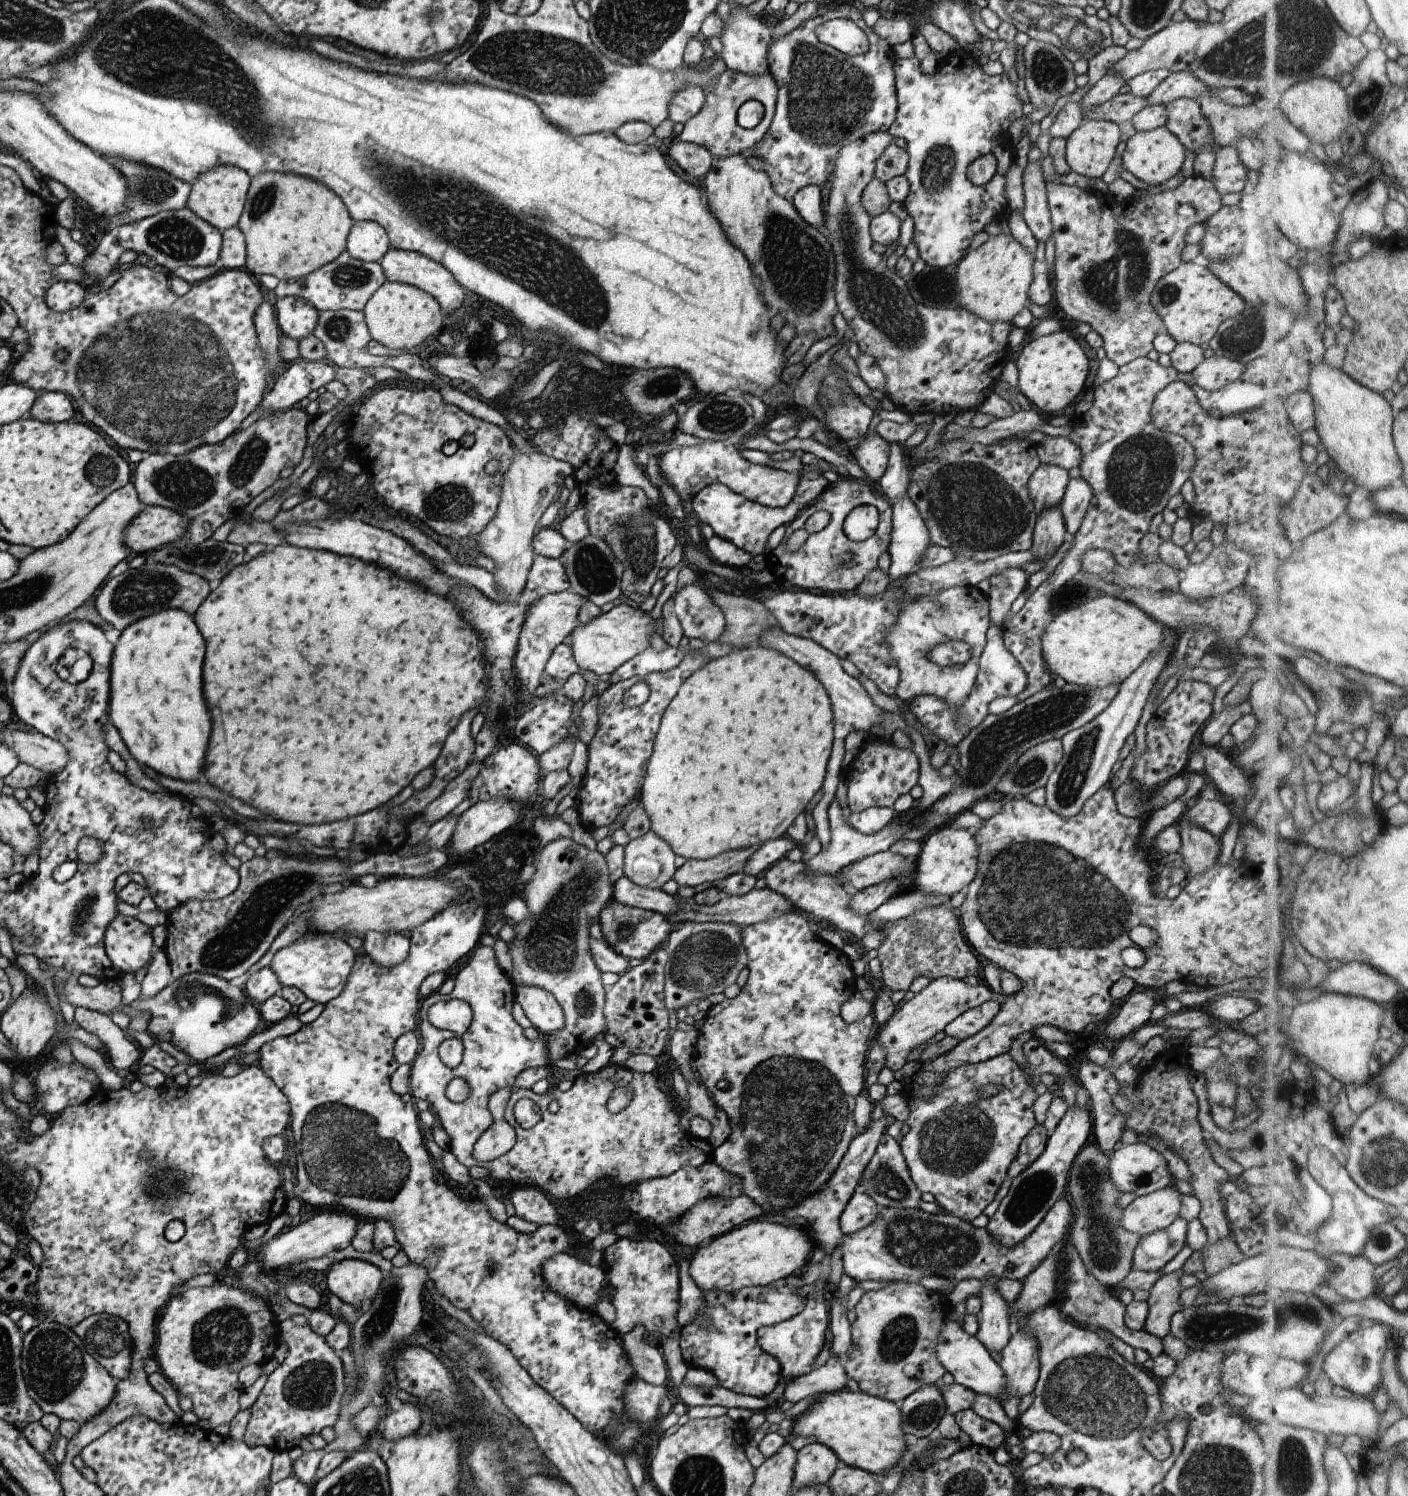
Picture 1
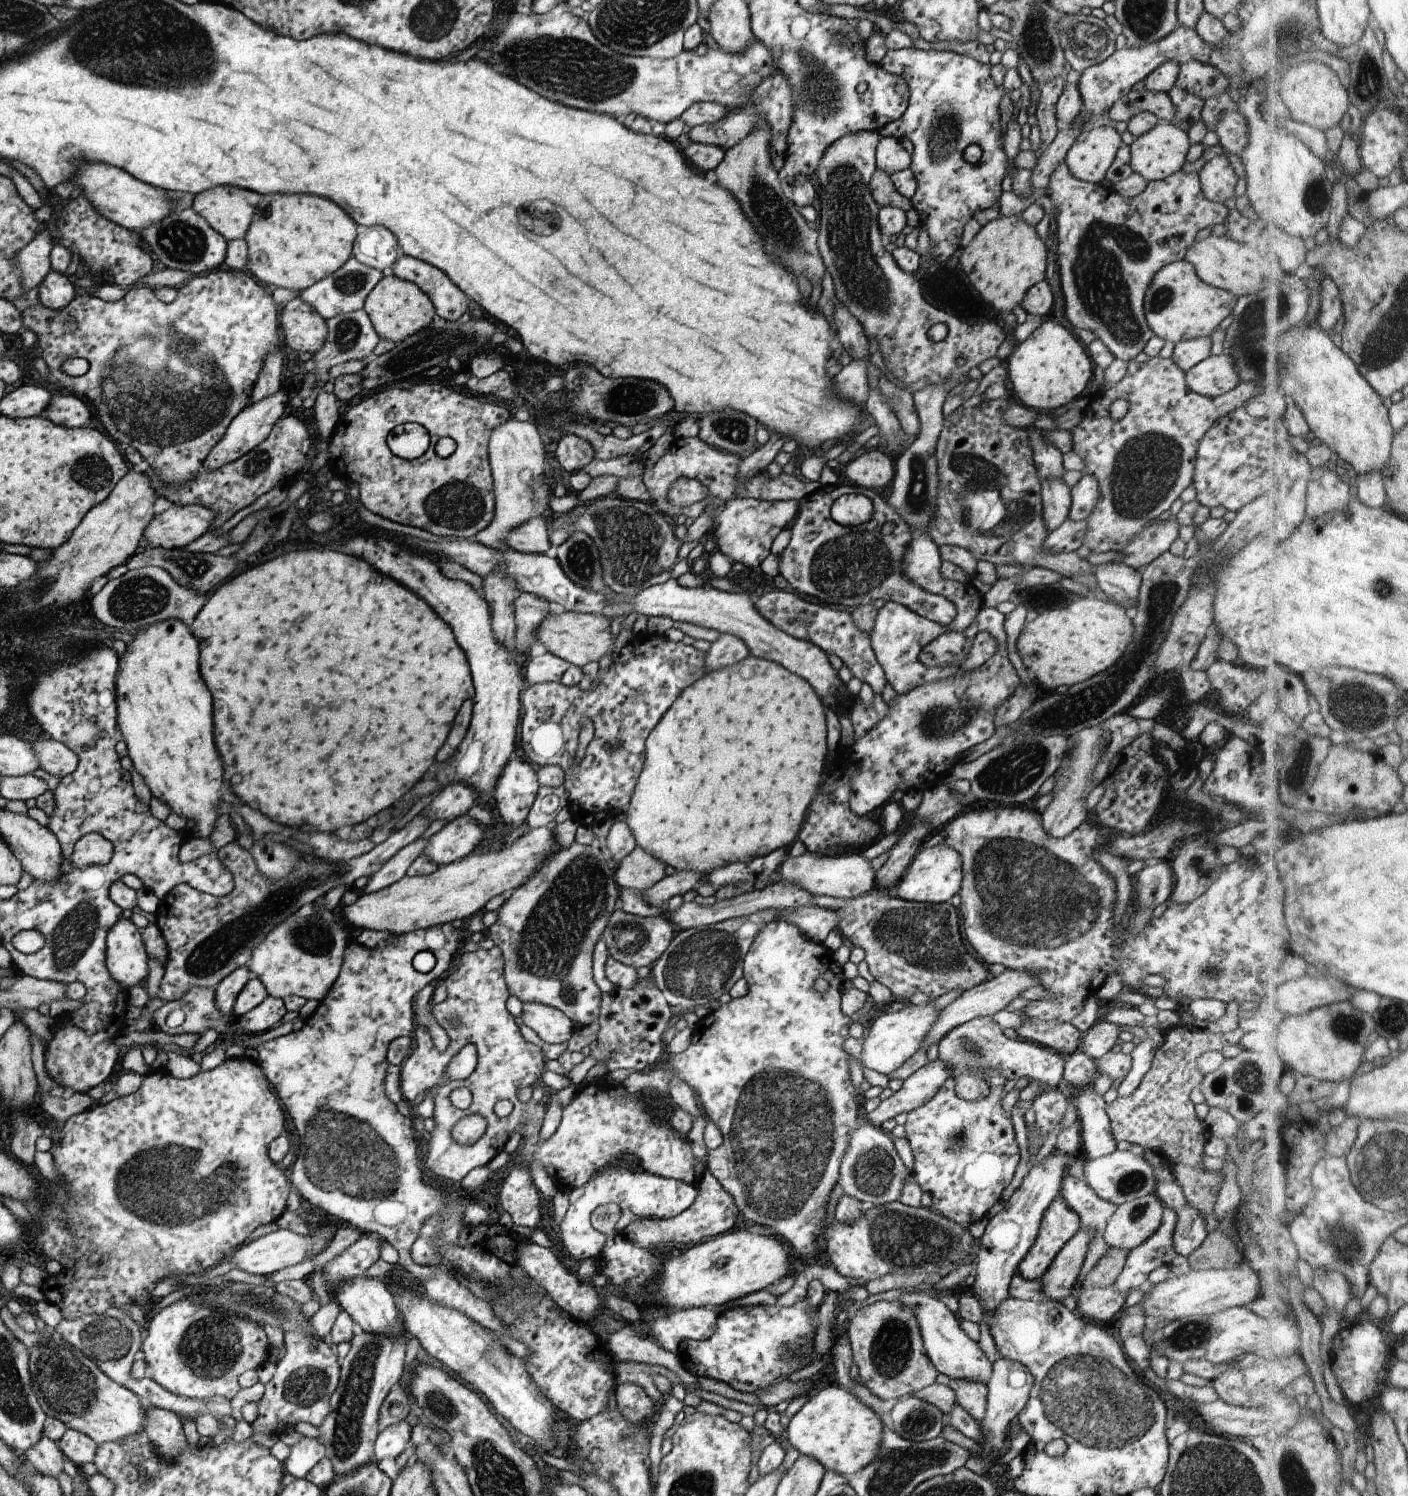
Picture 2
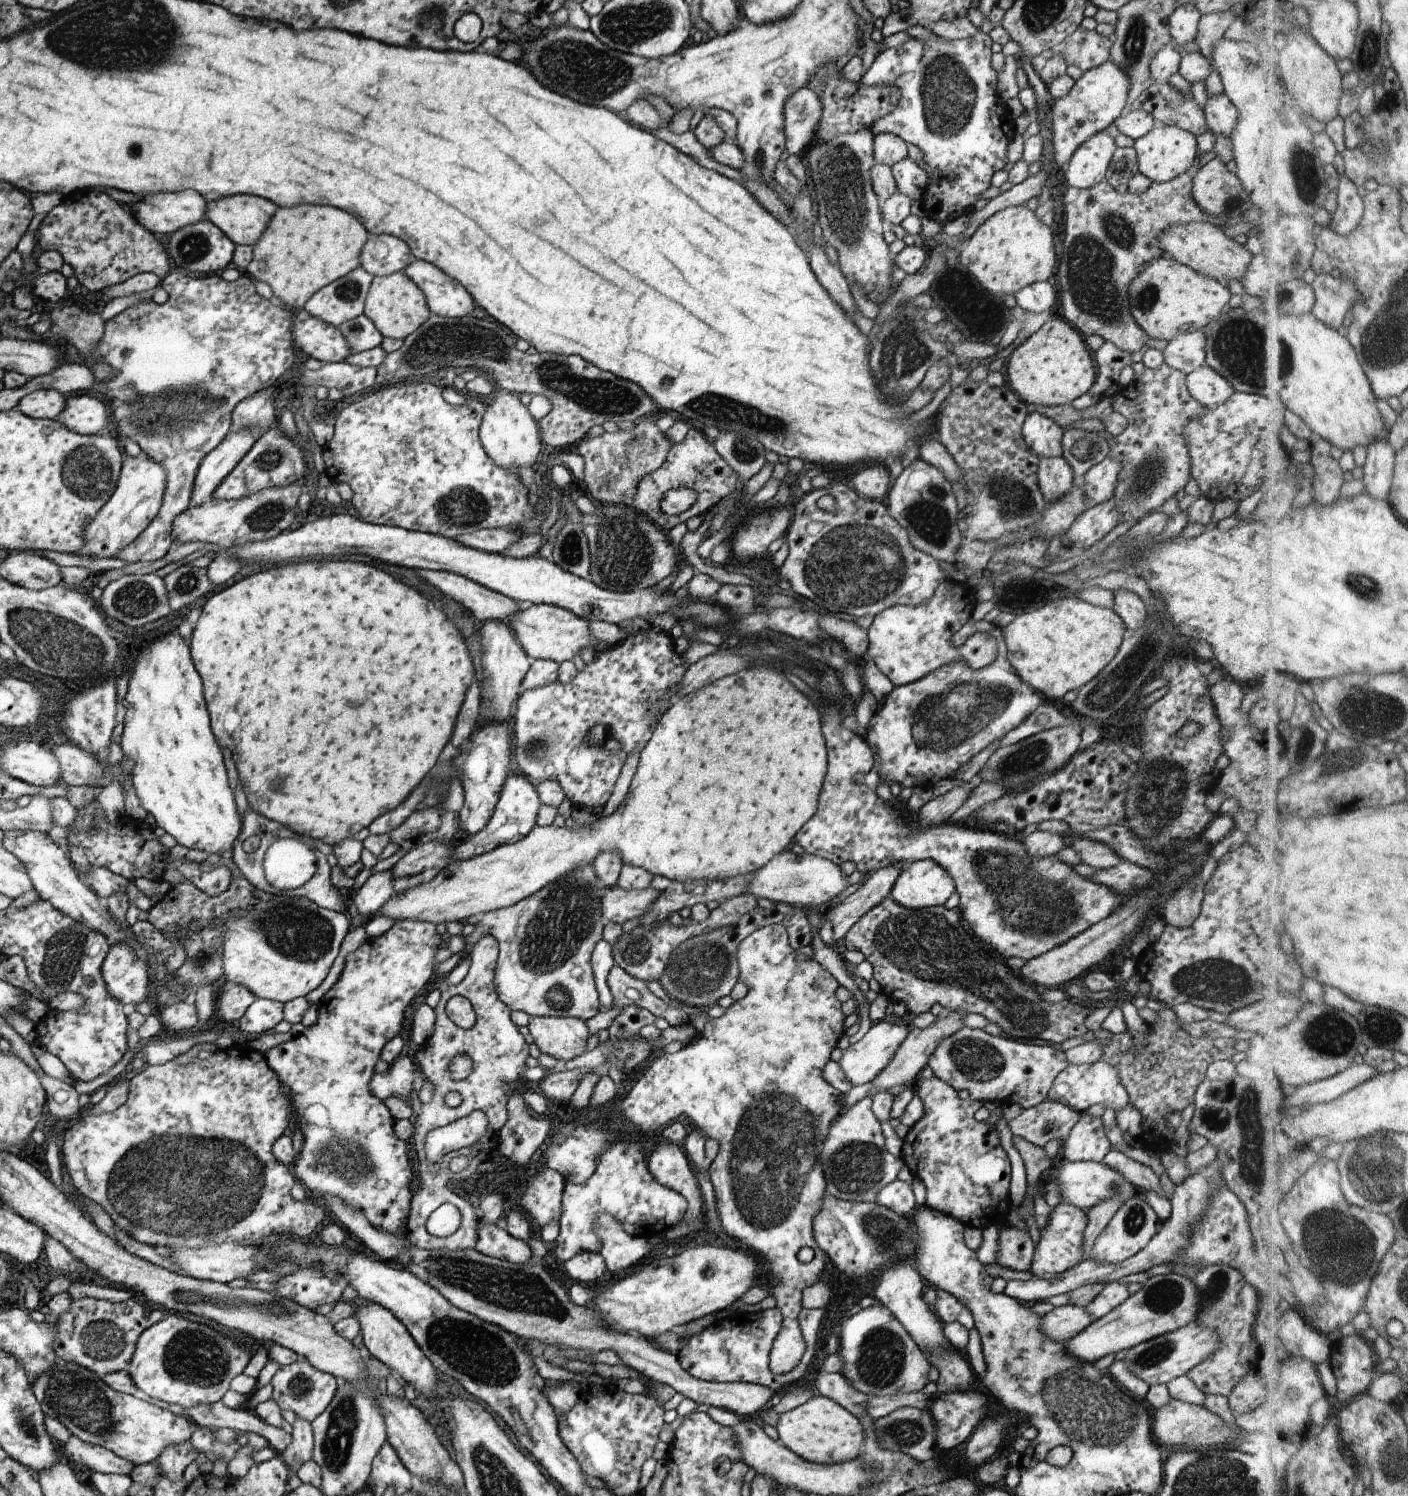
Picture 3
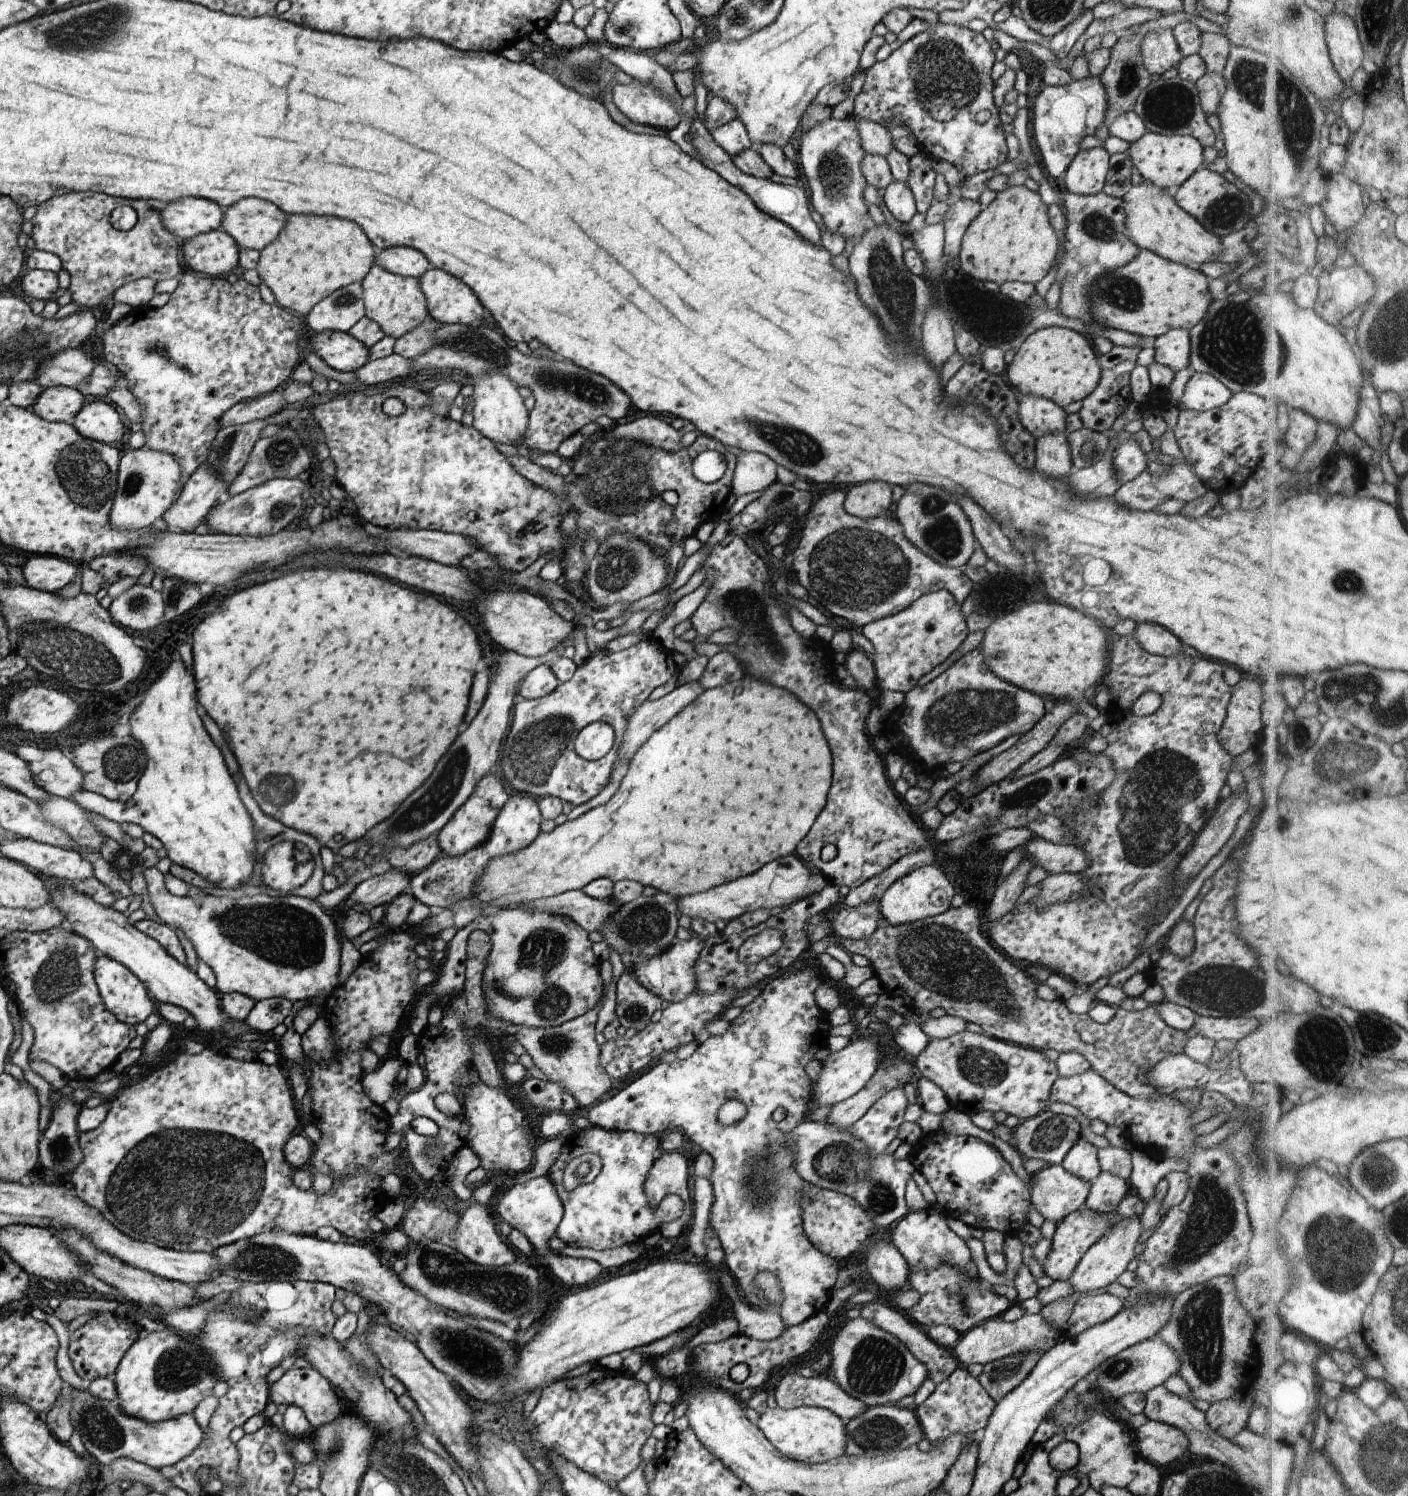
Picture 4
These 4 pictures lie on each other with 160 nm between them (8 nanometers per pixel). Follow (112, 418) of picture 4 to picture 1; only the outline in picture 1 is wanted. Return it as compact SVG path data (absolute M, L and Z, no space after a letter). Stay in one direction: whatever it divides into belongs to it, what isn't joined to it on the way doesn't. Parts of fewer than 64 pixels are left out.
M45 391L35 400L27 416L43 423L61 423L77 419L79 413L70 396L60 391Z

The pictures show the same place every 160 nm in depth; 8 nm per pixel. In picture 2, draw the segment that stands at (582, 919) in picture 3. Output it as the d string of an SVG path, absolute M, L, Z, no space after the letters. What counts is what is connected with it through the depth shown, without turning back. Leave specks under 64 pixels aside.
M574 842L569 847L556 848L546 860L543 860L541 867L538 867L524 884L521 884L513 890L512 895L505 900L499 910L498 921L490 926L486 932L486 938L490 938L494 941L494 945L501 949L504 960L502 976L504 976L504 982L509 996L515 996L523 1004L526 1002L538 1002L538 1004L558 1008L558 1010L564 1012L564 1015L568 1016L568 1019L571 1019L577 1027L586 1026L586 1024L590 1024L590 1022L594 1022L594 1020L599 1020L602 991L593 980L592 954L598 940L603 938L602 934L604 934L604 930L606 930L606 926L608 926L608 920L610 920L610 916L612 916L612 913L615 911L616 902L618 902L620 896L621 890L614 880L613 872L606 859L606 855L600 850L598 845L588 846Z

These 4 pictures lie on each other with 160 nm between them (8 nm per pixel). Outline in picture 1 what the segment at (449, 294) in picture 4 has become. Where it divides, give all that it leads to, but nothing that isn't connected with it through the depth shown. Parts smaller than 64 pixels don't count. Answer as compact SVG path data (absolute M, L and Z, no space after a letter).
M391 247L379 260L379 263L383 265L383 271L386 273L388 281L414 285L427 293L431 293L441 306L443 313L451 313L463 303L464 290L462 290L462 285L443 264L432 260L425 254Z

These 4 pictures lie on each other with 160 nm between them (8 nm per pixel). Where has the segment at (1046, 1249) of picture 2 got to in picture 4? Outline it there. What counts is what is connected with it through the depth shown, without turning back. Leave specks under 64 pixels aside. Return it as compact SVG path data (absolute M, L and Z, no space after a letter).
M1133 1191L1128 1193L1118 1208L1111 1211L1108 1215L1102 1215L1087 1209L1082 1209L1068 1213L1068 1216L1062 1218L1055 1224L1054 1236L1051 1239L1051 1248L1043 1264L1044 1274L1050 1276L1052 1280L1069 1280L1080 1262L1081 1256L1088 1250L1088 1247L1098 1240L1117 1220L1121 1218L1132 1218L1133 1216L1142 1216L1145 1209L1145 1202Z

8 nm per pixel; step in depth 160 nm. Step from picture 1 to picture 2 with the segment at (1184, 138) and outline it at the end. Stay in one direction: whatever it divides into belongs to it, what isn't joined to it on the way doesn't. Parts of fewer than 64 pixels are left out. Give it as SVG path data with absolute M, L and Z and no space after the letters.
M1174 86L1167 94L1176 108L1176 118L1171 124L1188 133L1189 128L1201 120L1204 101L1178 86Z

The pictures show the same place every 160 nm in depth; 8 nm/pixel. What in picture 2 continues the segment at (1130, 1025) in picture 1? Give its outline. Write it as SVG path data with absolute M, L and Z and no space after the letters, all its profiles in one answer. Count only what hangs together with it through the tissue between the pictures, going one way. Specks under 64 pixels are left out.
M1104 1020L1083 1034L1078 1052L1092 1059L1101 1058L1109 1051L1117 1049L1116 1040L1121 1037L1127 1038L1126 1033L1120 1031L1120 1026Z

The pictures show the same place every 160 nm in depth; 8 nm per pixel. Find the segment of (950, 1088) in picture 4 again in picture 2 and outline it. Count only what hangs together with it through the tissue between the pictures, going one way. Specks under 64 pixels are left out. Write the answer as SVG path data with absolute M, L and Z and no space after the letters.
M982 1016L982 1018L974 1018L974 1020L970 1020L970 1022L966 1022L964 1024L960 1024L960 1026L956 1026L956 1028L952 1028L948 1034L944 1034L944 1038L940 1040L938 1044L938 1060L942 1060L944 1062L944 1066L946 1068L950 1068L952 1072L950 1072L950 1078L954 1078L954 1084L955 1086L955 1094L959 1097L962 1098L963 1100L968 1100L968 1101L974 1101L974 1100L979 1100L982 1098L986 1098L989 1094L989 1085L987 1080L985 1079L985 1076L988 1075L990 1072L991 1078L992 1078L992 1072L996 1072L996 1074L1000 1074L1000 1076L1004 1076L1008 1082L1017 1082L1020 1078L1030 1078L1030 1082L1038 1081L1041 1082L1042 1084L1047 1084L1048 1089L1056 1089L1058 1086L1058 1083L1060 1080L1063 1078L1063 1071L1064 1071L1064 1066L1065 1062L1067 1061L1067 1058L1062 1056L1062 1054L1058 1054L1058 1052L1055 1052L1052 1050L1052 1048L1046 1048L1046 1046L1041 1046L1040 1044L1035 1044L1034 1042L1031 1041L1025 1041L1025 1040L1020 1040L1019 1038L1017 1040L1009 1040L1004 1036L1003 1030L992 1020L991 1016Z

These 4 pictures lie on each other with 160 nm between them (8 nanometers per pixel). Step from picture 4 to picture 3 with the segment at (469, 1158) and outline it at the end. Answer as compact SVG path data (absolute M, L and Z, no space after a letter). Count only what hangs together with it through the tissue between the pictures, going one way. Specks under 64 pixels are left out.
M481 1215L478 1216L478 1240L474 1249L490 1258L515 1264L525 1264L532 1260L532 1250L524 1240L512 1238L507 1230L498 1228L492 1222L484 1222Z

